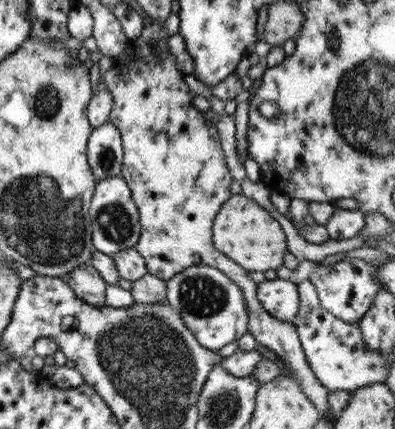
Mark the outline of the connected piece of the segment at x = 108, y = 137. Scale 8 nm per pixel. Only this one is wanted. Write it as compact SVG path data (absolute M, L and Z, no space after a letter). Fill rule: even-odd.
M110 121L93 128L87 141L87 160L97 182L121 175L123 143L119 129Z

